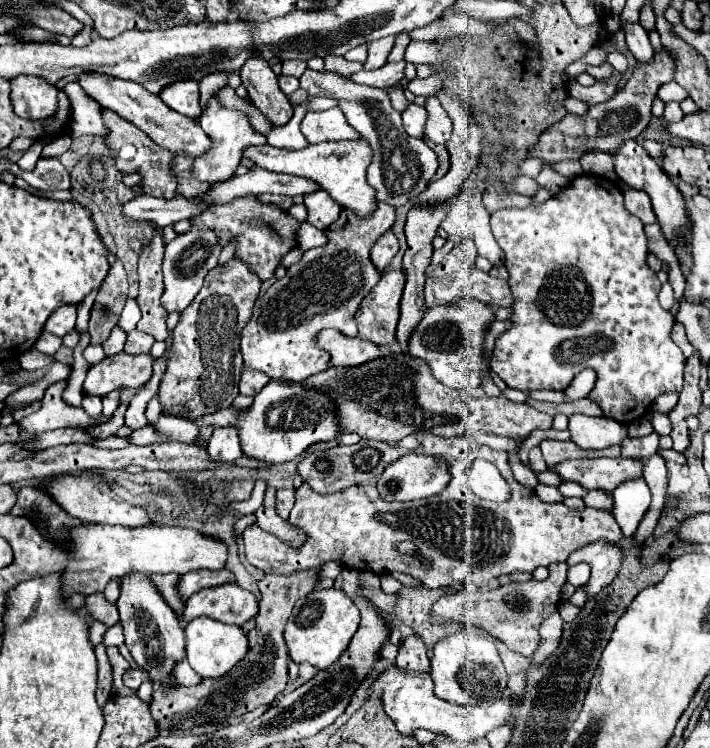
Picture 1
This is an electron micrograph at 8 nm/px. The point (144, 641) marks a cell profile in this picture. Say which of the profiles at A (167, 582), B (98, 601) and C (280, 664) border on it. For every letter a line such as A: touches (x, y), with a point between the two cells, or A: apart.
A: touches (163, 597)
B: touches (118, 612)
C: touches (164, 685)

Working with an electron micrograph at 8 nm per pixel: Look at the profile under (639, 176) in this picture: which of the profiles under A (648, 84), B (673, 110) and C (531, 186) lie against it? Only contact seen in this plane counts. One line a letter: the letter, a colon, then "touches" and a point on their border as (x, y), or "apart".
A: touches (622, 144)
B: apart
C: apart

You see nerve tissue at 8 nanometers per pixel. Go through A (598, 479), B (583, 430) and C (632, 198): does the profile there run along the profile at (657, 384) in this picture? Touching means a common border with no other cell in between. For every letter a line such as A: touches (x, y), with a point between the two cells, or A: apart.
A: apart
B: touches (615, 419)
C: touches (628, 210)

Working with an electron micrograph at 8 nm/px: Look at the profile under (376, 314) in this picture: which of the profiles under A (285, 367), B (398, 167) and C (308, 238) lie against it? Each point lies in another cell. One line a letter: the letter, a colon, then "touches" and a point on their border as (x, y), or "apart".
A: touches (361, 301)
B: apart
C: apart

